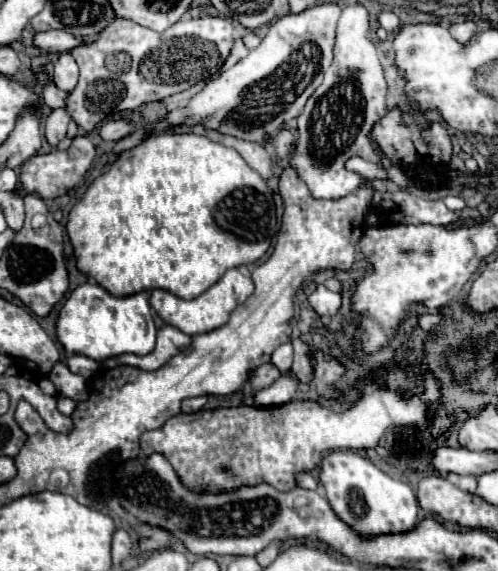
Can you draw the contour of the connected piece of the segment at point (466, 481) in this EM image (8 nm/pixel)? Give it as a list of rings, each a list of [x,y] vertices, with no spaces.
[[[449,473],[447,479],[449,479],[455,487],[461,487],[461,489],[467,491],[467,493],[475,493],[475,489],[477,489],[477,479],[471,477],[471,475],[455,475],[455,473]]]

